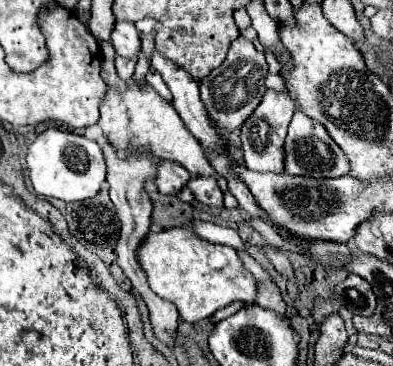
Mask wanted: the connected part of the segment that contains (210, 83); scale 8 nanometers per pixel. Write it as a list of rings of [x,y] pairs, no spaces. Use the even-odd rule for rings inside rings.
[[[239,35],[231,43],[223,65],[213,69],[213,73],[209,73],[209,77],[201,79],[201,85],[199,85],[201,101],[203,101],[211,121],[225,133],[239,129],[249,119],[253,109],[261,103],[261,97],[265,95],[265,77],[267,77],[265,55],[261,51],[257,51],[251,41],[247,41],[245,37]]]

